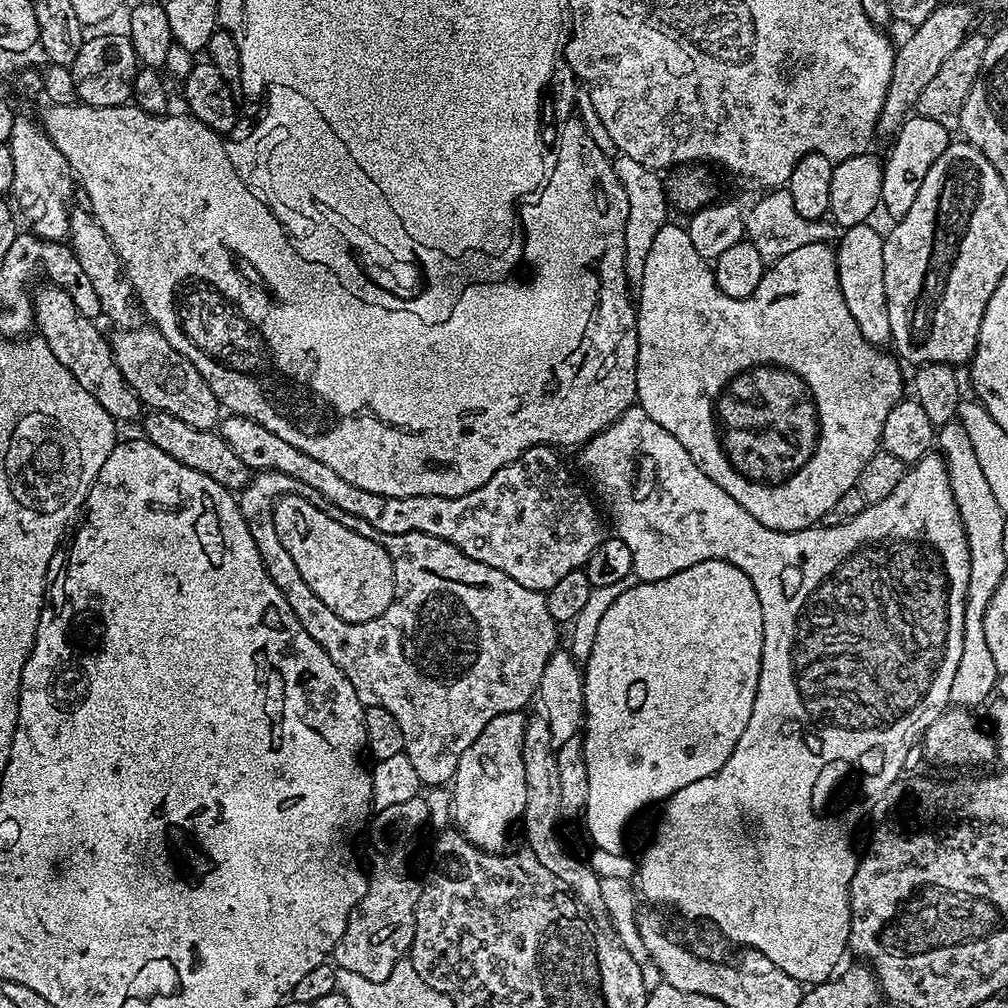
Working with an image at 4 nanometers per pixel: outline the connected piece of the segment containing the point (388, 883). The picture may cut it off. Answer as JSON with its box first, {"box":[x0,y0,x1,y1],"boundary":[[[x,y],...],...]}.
{"box":[334,866,420,982],"boundary":[[[381,866],[376,873],[368,876],[366,894],[348,916],[346,930],[334,949],[334,964],[337,969],[345,968],[354,974],[362,974],[362,978],[370,982],[382,982],[390,978],[390,970],[394,970],[394,966],[398,966],[398,962],[411,953],[414,942],[414,914],[420,897],[420,884],[404,875],[408,874]]]}

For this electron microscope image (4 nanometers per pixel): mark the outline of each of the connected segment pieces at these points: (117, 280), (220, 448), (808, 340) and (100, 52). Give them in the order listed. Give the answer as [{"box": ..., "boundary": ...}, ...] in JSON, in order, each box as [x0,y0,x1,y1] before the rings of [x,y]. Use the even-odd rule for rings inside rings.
[{"box":[68,207,145,329],"boundary":[[[73,207],[68,213],[68,240],[73,254],[77,258],[77,266],[90,278],[95,293],[101,302],[103,315],[110,323],[117,324],[117,329],[138,328],[145,323],[144,309],[136,298],[130,278],[124,272],[122,258],[118,258],[118,250],[106,238],[106,230],[96,221],[91,212]]]},{"box":[143,410,250,493],"boundary":[[[155,410],[147,413],[149,416],[143,417],[144,432],[143,439],[149,440],[158,450],[166,450],[170,458],[182,462],[182,466],[190,466],[190,470],[198,470],[198,474],[206,474],[206,478],[214,478],[218,486],[228,489],[229,492],[239,493],[248,485],[250,479],[250,469],[230,446],[221,438],[219,431],[198,430],[198,426],[190,426],[182,422],[182,418],[174,418],[174,414],[166,414]]]},{"box":[636,222,906,532],"boundary":[[[669,222],[658,230],[654,243],[650,245],[650,255],[646,257],[646,266],[642,270],[642,278],[638,282],[638,303],[636,304],[636,325],[638,326],[638,366],[636,367],[636,399],[638,407],[646,410],[662,430],[674,434],[682,446],[686,446],[686,454],[694,458],[696,465],[742,510],[754,514],[762,526],[770,526],[770,530],[779,532],[797,532],[803,528],[819,525],[825,514],[846,494],[846,490],[857,487],[862,466],[870,462],[870,458],[880,448],[882,426],[886,422],[886,414],[898,403],[906,392],[906,376],[900,373],[902,364],[895,355],[884,353],[883,347],[866,342],[858,322],[850,315],[850,309],[842,298],[842,290],[838,282],[835,251],[827,243],[812,244],[791,251],[786,257],[769,267],[764,273],[762,282],[758,282],[758,290],[750,294],[750,298],[730,298],[722,294],[716,285],[716,274],[713,265],[694,250],[694,242],[690,242],[690,234],[683,223]]]},{"box":[70,31,138,106],"boundary":[[[123,31],[89,35],[70,65],[79,103],[90,106],[118,106],[132,100],[132,83],[138,71],[134,46]]]}]

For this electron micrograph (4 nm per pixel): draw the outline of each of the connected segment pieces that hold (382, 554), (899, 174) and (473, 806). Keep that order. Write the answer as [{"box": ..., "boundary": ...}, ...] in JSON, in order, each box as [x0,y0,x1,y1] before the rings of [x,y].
[{"box":[272,494,396,624],"boundary":[[[295,494],[282,496],[272,507],[274,530],[278,530],[278,538],[282,538],[282,546],[286,546],[286,554],[294,558],[294,566],[298,566],[298,574],[302,574],[302,582],[306,582],[306,586],[310,586],[310,590],[314,590],[314,594],[318,594],[318,598],[326,602],[328,611],[333,612],[338,620],[361,624],[378,618],[384,613],[386,606],[390,606],[396,589],[390,554],[382,547],[379,539],[350,530],[350,526],[346,526],[343,519],[337,518],[331,511],[323,512],[318,505],[311,504],[307,500],[309,499],[307,495],[304,496],[295,496]]]},{"box":[879,114,950,221],"boundary":[[[913,114],[905,120],[891,141],[892,149],[888,152],[888,161],[886,158],[882,164],[884,173],[879,203],[882,205],[882,212],[884,210],[889,216],[889,221],[906,218],[914,198],[918,198],[918,190],[922,187],[922,181],[926,179],[930,166],[934,166],[934,162],[942,158],[942,150],[946,150],[949,143],[950,134],[939,122],[933,122],[919,114]]]},{"box":[450,711,528,854],"boundary":[[[523,711],[507,712],[506,714],[498,714],[494,718],[490,718],[490,722],[486,722],[486,730],[482,730],[482,734],[478,734],[478,738],[474,738],[474,746],[470,746],[470,750],[466,750],[466,754],[462,754],[462,758],[458,762],[458,770],[455,776],[450,781],[451,793],[451,823],[454,825],[457,832],[461,832],[464,837],[470,841],[474,846],[478,846],[484,852],[495,852],[497,854],[503,853],[504,848],[504,835],[508,832],[508,827],[512,823],[519,821],[524,814],[524,807],[526,806],[526,762],[522,760],[522,742],[526,734],[526,726],[528,720]]]}]

